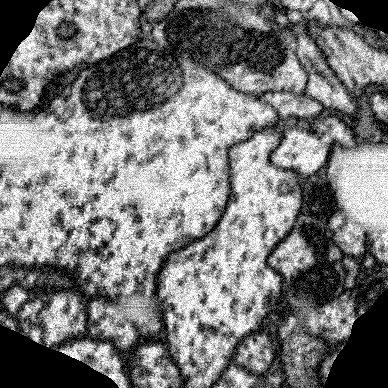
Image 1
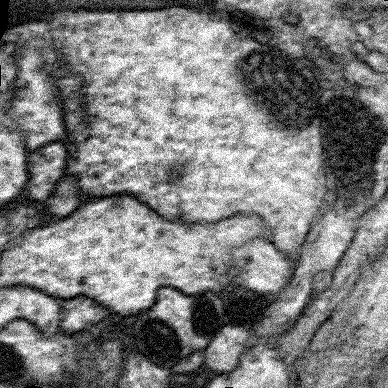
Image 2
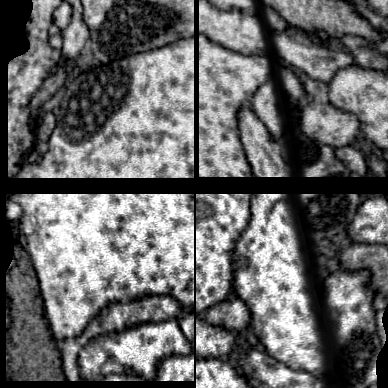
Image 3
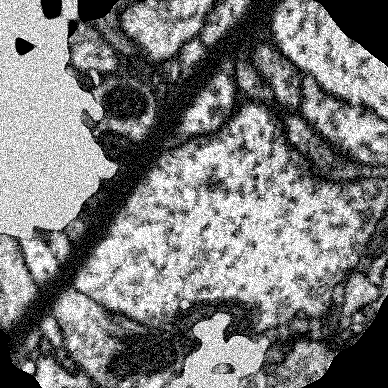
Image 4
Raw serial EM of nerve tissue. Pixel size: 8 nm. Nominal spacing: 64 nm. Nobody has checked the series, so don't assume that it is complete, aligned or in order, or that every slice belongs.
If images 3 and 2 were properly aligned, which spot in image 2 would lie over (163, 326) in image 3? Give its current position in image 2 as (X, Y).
(59, 125)

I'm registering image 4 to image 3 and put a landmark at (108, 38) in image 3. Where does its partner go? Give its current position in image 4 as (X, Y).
(160, 356)

